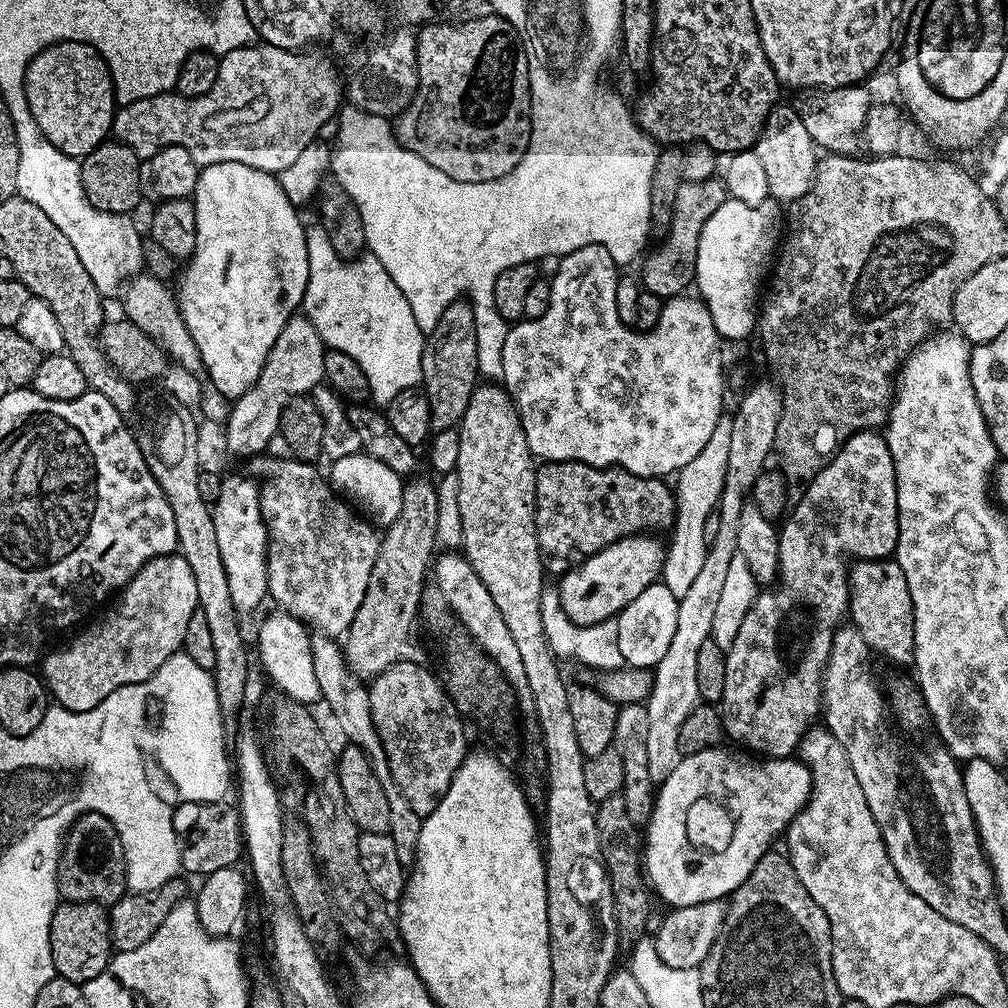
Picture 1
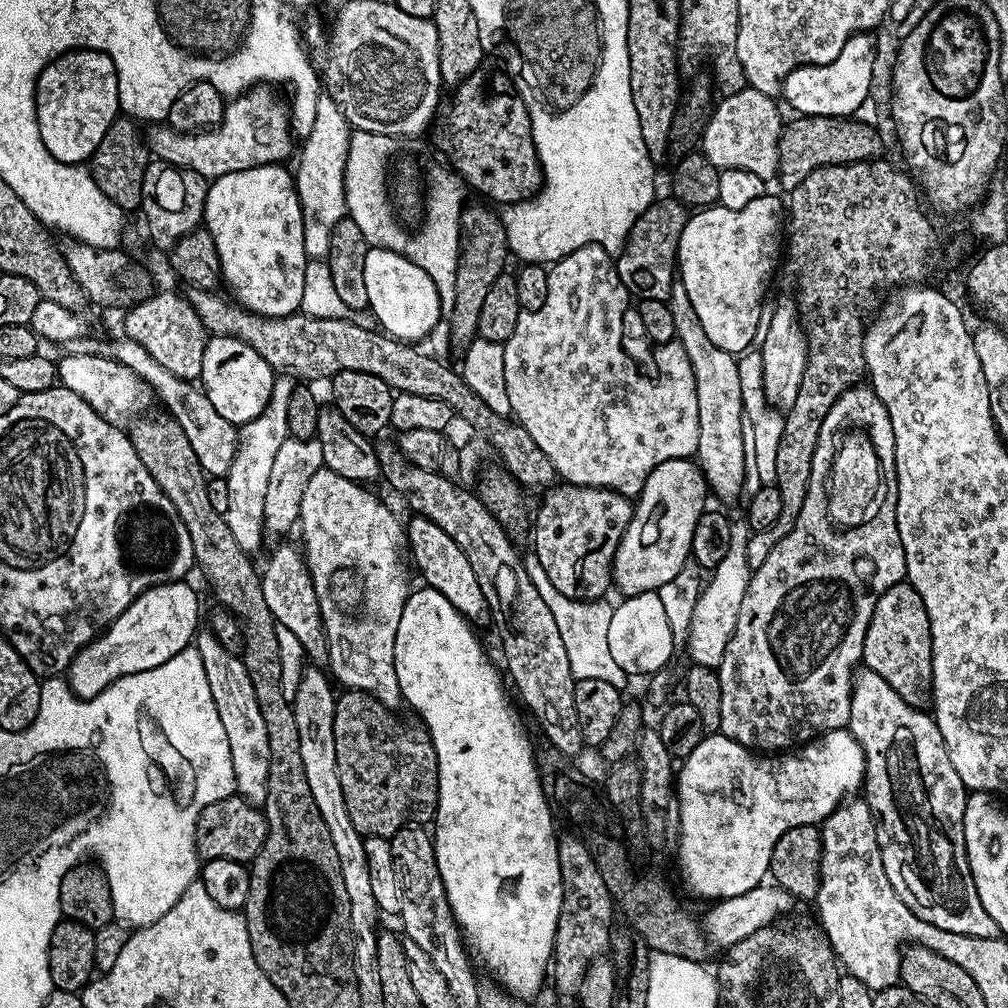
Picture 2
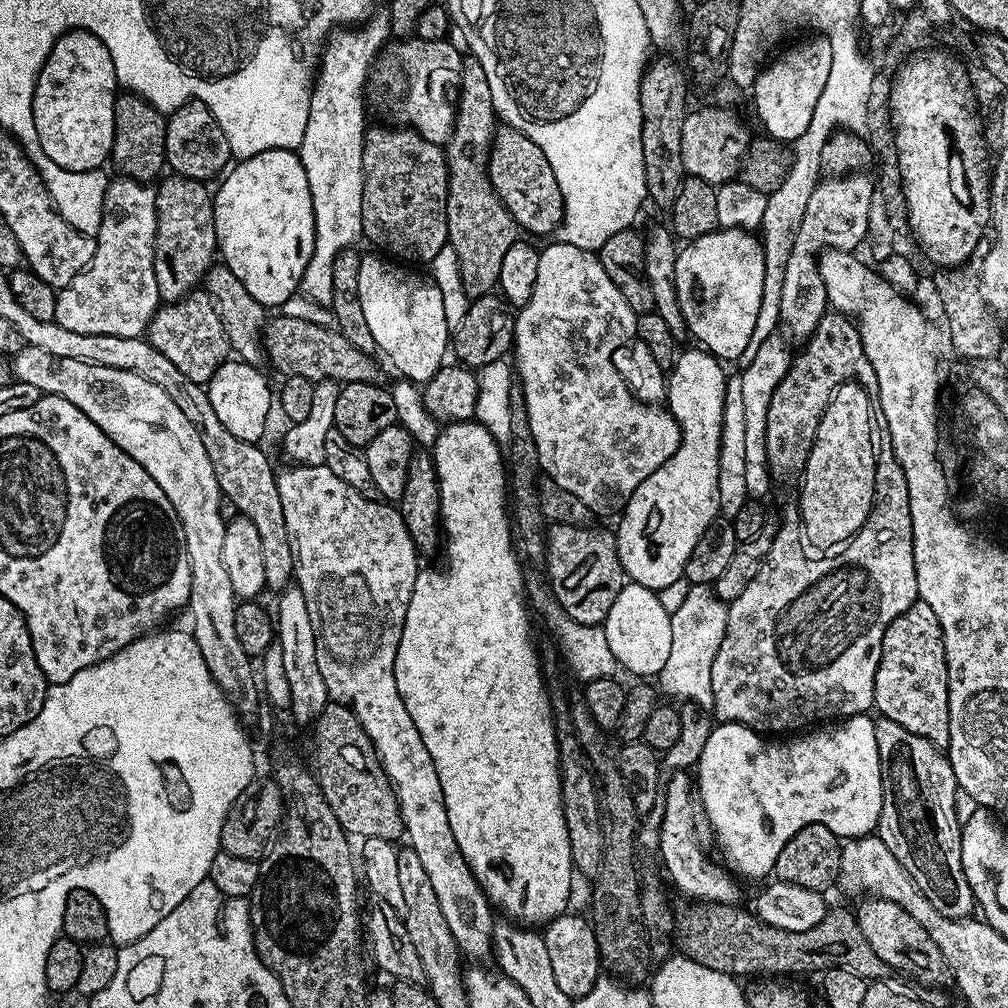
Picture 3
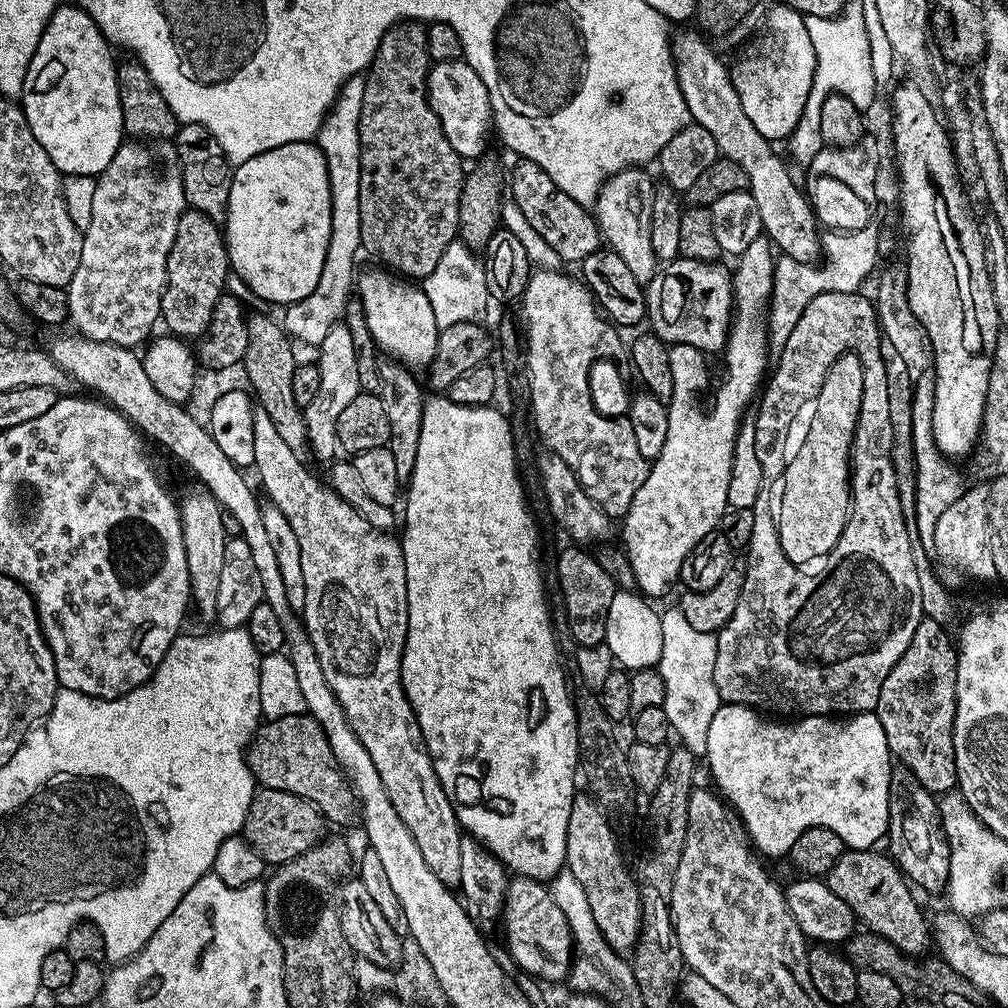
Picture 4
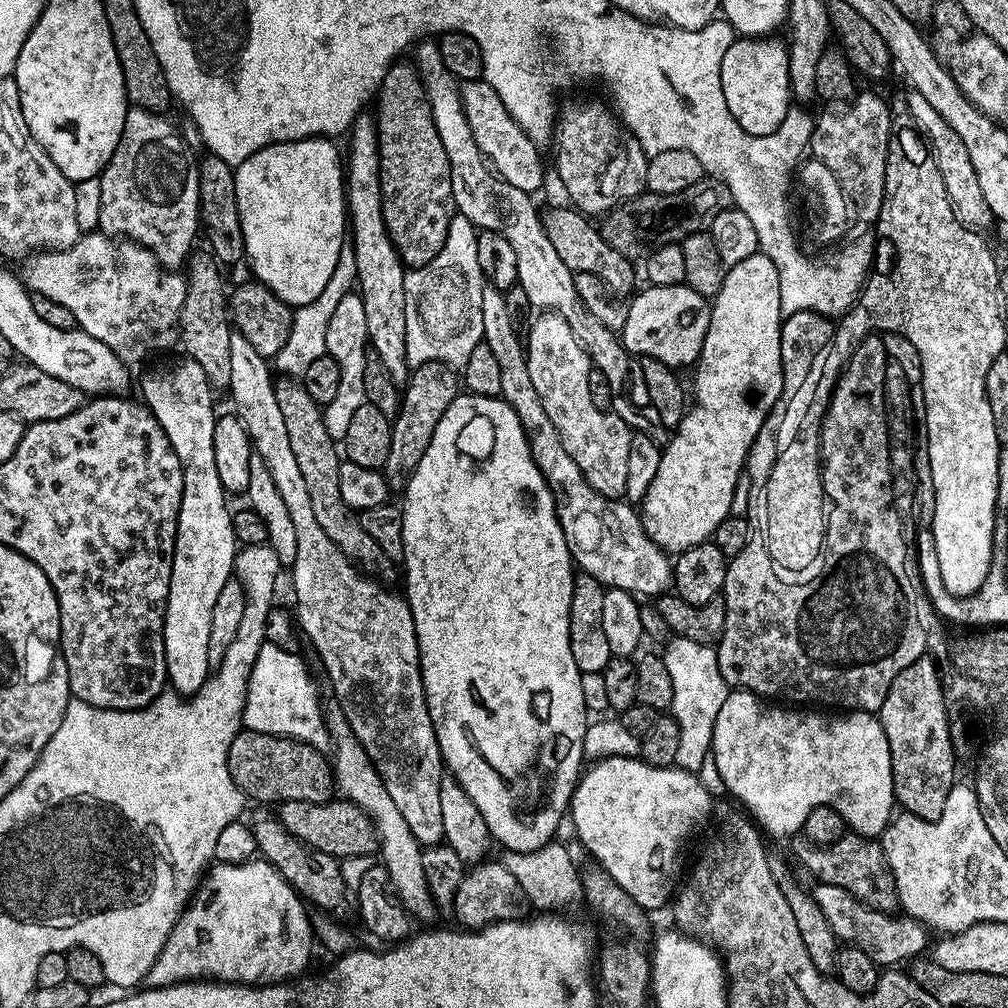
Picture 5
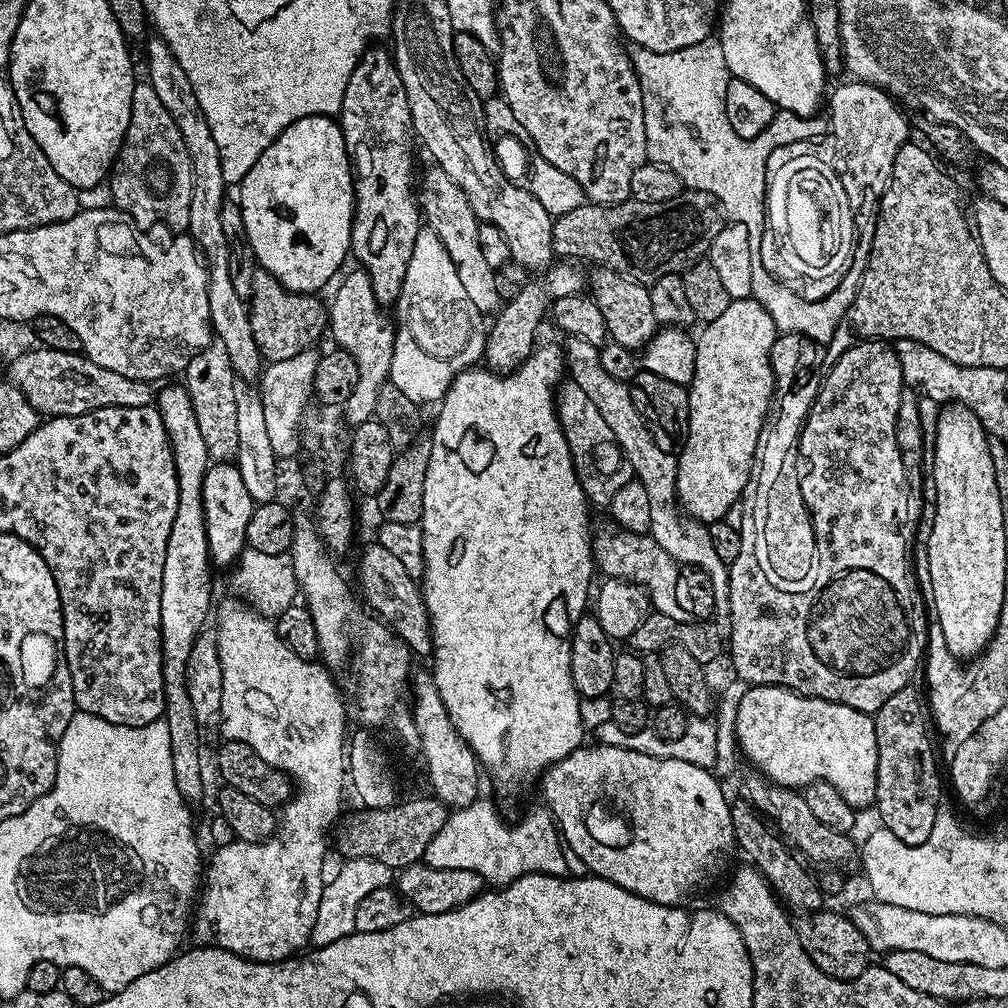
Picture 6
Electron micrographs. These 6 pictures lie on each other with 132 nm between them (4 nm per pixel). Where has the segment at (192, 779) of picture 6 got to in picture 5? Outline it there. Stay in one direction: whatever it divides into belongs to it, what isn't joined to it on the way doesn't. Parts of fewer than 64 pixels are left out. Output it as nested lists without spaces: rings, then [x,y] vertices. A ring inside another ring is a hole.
[[[182,356],[180,360],[174,360],[172,362],[166,362],[150,369],[142,378],[142,396],[141,399],[148,407],[152,416],[155,417],[156,421],[163,428],[163,432],[167,436],[167,440],[171,444],[171,448],[174,450],[179,458],[179,462],[183,465],[183,494],[179,504],[179,516],[176,519],[176,530],[175,530],[175,550],[172,555],[171,564],[171,576],[170,576],[170,590],[167,591],[167,606],[164,611],[164,626],[163,626],[163,650],[164,657],[166,658],[167,668],[167,681],[173,691],[176,691],[180,695],[189,696],[196,695],[200,691],[202,685],[208,680],[212,672],[212,665],[209,662],[209,644],[210,644],[210,629],[211,629],[211,615],[214,612],[214,605],[218,600],[218,595],[225,586],[226,582],[233,577],[235,559],[238,551],[238,543],[235,538],[235,533],[232,528],[232,512],[228,510],[226,506],[226,499],[228,499],[227,493],[221,484],[221,479],[218,478],[218,468],[214,463],[214,426],[217,422],[217,415],[214,414],[214,389],[209,382],[208,375],[202,366],[198,365],[198,362],[194,362],[193,359],[187,356]]]

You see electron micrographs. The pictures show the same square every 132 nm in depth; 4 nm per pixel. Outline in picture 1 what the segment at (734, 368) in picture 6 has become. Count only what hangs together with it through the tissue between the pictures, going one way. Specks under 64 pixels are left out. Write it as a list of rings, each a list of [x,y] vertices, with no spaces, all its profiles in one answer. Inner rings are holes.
[[[648,534],[627,536],[593,556],[585,556],[559,577],[558,591],[566,614],[576,624],[597,624],[620,615],[642,590],[657,583],[664,565],[665,545]]]

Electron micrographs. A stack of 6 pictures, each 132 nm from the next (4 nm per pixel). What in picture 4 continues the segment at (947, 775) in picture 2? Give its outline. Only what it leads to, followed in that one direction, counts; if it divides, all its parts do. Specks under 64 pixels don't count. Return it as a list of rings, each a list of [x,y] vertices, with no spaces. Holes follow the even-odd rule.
[[[893,767],[888,783],[888,831],[886,833],[887,851],[894,857],[896,864],[905,877],[917,889],[925,888],[928,892],[947,889],[948,875],[950,874],[950,846],[944,833],[944,824],[940,821],[940,806],[937,797],[928,792],[914,778],[909,768]]]

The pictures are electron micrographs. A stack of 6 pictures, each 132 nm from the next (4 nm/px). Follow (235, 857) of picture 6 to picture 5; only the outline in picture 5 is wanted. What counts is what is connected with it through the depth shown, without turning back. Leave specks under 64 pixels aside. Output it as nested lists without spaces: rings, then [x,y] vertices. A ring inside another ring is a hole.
[[[267,642],[260,647],[254,670],[248,679],[243,727],[250,731],[300,740],[324,750],[330,744],[328,725],[324,722],[325,709],[320,708],[316,684],[300,658],[297,653],[287,652]],[[263,858],[240,864],[213,863],[207,869],[188,907],[176,919],[162,954],[143,978],[149,988],[183,984],[185,980],[214,980],[225,984],[283,984],[299,977],[308,964],[314,948],[314,937],[305,901],[289,886],[279,870]]]

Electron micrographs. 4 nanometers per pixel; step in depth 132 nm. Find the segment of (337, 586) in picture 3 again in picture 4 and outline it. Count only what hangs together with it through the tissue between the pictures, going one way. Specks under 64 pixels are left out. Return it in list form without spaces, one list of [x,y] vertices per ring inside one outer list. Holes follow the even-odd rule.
[[[257,410],[254,414],[254,472],[260,475],[260,480],[264,483],[265,490],[268,491],[267,499],[276,504],[278,510],[282,510],[282,514],[286,514],[286,522],[290,522],[294,534],[298,534],[298,547],[302,549],[302,582],[306,586],[306,602],[302,609],[302,619],[308,630],[308,637],[314,642],[318,662],[322,662],[322,674],[326,674],[326,682],[330,682],[330,690],[334,690],[354,734],[358,734],[362,746],[366,746],[366,754],[370,754],[370,758],[374,761],[374,766],[378,770],[378,778],[382,778],[382,786],[386,786],[386,794],[390,798],[390,802],[394,802],[394,810],[398,810],[398,818],[402,818],[402,822],[406,822],[406,830],[410,830],[410,834],[414,834],[414,842],[418,842],[418,850],[422,850],[422,858],[426,858],[426,866],[430,866],[430,870],[434,870],[434,874],[438,874],[438,878],[443,884],[459,885],[462,878],[462,842],[460,841],[462,829],[456,820],[452,803],[446,798],[446,790],[442,786],[442,782],[438,782],[438,774],[434,770],[432,759],[424,745],[422,730],[418,726],[416,715],[402,686],[400,671],[402,670],[404,643],[408,633],[408,591],[406,590],[406,562],[402,554],[402,546],[395,535],[392,537],[391,531],[383,532],[378,530],[378,526],[370,526],[370,522],[366,522],[366,518],[362,518],[362,514],[358,514],[358,510],[350,507],[337,492],[332,491],[325,481],[323,484],[304,463],[305,461],[301,457],[294,454],[294,450],[290,450],[290,446],[286,446],[286,442],[278,434],[278,430],[274,430],[274,422],[270,422],[267,414]]]

